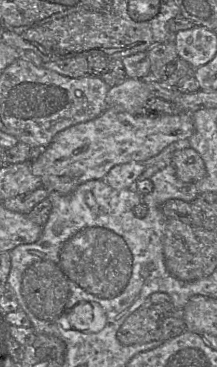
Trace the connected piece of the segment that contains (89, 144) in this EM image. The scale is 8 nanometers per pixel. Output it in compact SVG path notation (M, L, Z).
M106 108L93 120L57 133L47 147L35 153L31 171L41 179L42 187L47 191L67 195L87 181L103 180L116 165L128 162L144 163L168 145L186 142L193 131L194 125L189 112L176 115L132 115Z

